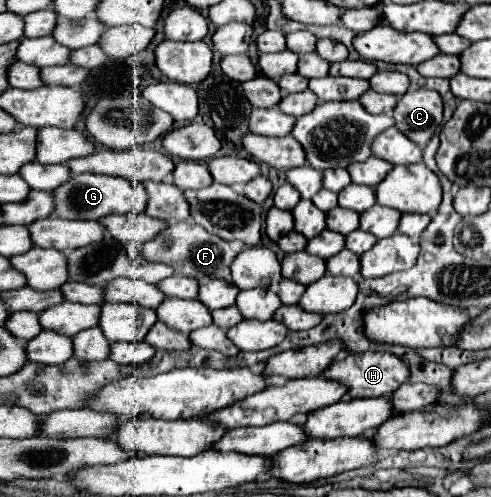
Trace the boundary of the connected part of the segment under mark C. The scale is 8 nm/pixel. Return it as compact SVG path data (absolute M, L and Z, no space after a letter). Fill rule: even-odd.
M424 87L408 91L394 107L396 127L420 149L424 149L442 125L442 109L442 97L438 91Z

